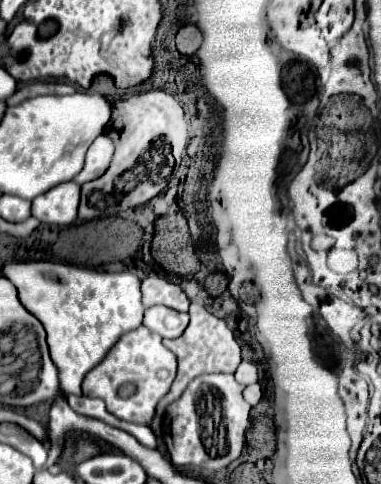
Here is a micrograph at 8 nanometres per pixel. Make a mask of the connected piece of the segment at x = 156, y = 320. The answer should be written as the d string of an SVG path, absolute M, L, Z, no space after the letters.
M152 306L144 312L142 324L162 338L178 338L188 326L188 314L180 314L164 306Z

